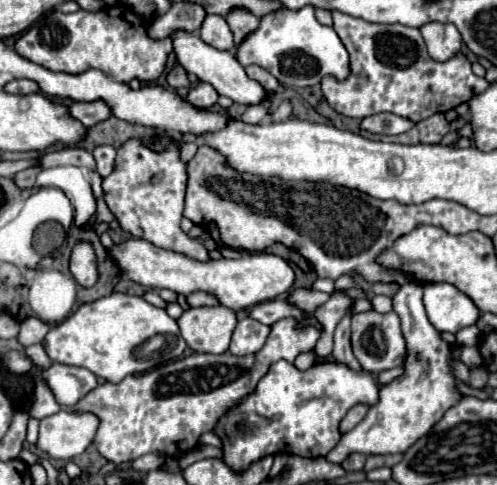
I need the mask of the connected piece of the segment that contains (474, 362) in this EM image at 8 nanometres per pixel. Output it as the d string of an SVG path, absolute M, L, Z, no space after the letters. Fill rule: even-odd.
M463 347L461 353L459 353L459 359L469 367L469 369L475 369L481 365L481 355L477 351L477 347Z

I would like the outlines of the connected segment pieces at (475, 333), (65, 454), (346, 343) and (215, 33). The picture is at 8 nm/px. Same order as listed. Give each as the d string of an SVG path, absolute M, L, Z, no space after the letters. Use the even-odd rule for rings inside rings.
M469 325L469 329L461 329L455 333L457 345L477 345L479 341L479 329L477 325Z
M67 409L39 421L37 449L51 459L73 459L93 441L99 421L93 413L73 415Z
M353 305L347 309L345 317L337 323L337 329L335 329L335 349L333 349L333 357L337 363L353 369L353 371L363 371L359 361L353 357L351 353L351 331L349 331L349 325L351 325L351 317L353 317Z
M207 15L201 29L199 29L199 37L207 45L217 47L221 51L233 51L235 49L233 33L221 15Z

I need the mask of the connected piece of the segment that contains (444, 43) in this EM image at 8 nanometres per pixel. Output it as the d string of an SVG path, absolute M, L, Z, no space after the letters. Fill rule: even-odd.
M427 23L421 27L427 53L433 61L447 61L461 51L461 33L449 23Z

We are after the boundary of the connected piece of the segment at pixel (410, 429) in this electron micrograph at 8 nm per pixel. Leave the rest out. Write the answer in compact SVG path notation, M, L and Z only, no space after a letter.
M413 281L403 285L391 301L393 311L401 319L403 337L409 349L409 355L405 359L405 375L401 379L391 381L389 385L381 385L379 403L367 411L365 419L355 429L341 435L339 443L325 455L329 463L343 463L343 459L353 453L363 455L405 453L443 417L443 413L451 405L455 405L461 399L461 395L455 391L455 377L449 371L451 345L439 337L437 329L433 329L433 325L427 319L421 301L421 285Z

